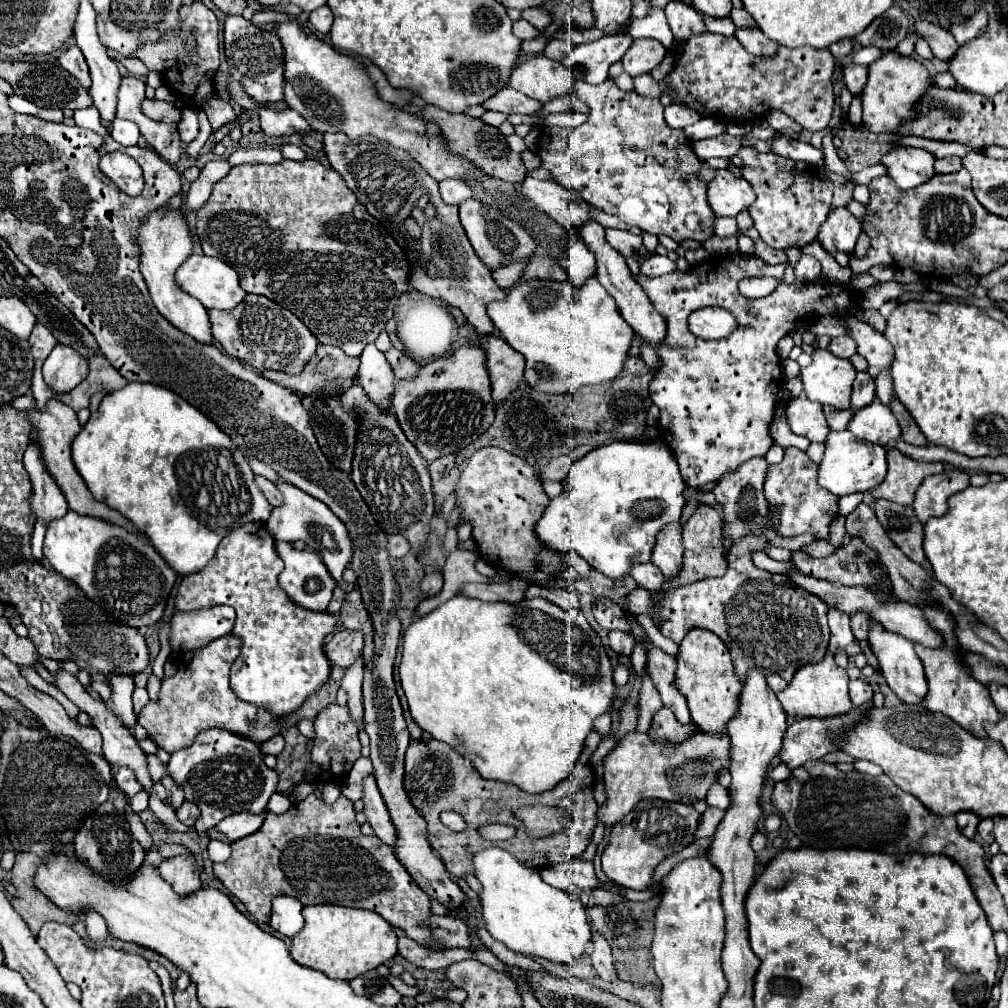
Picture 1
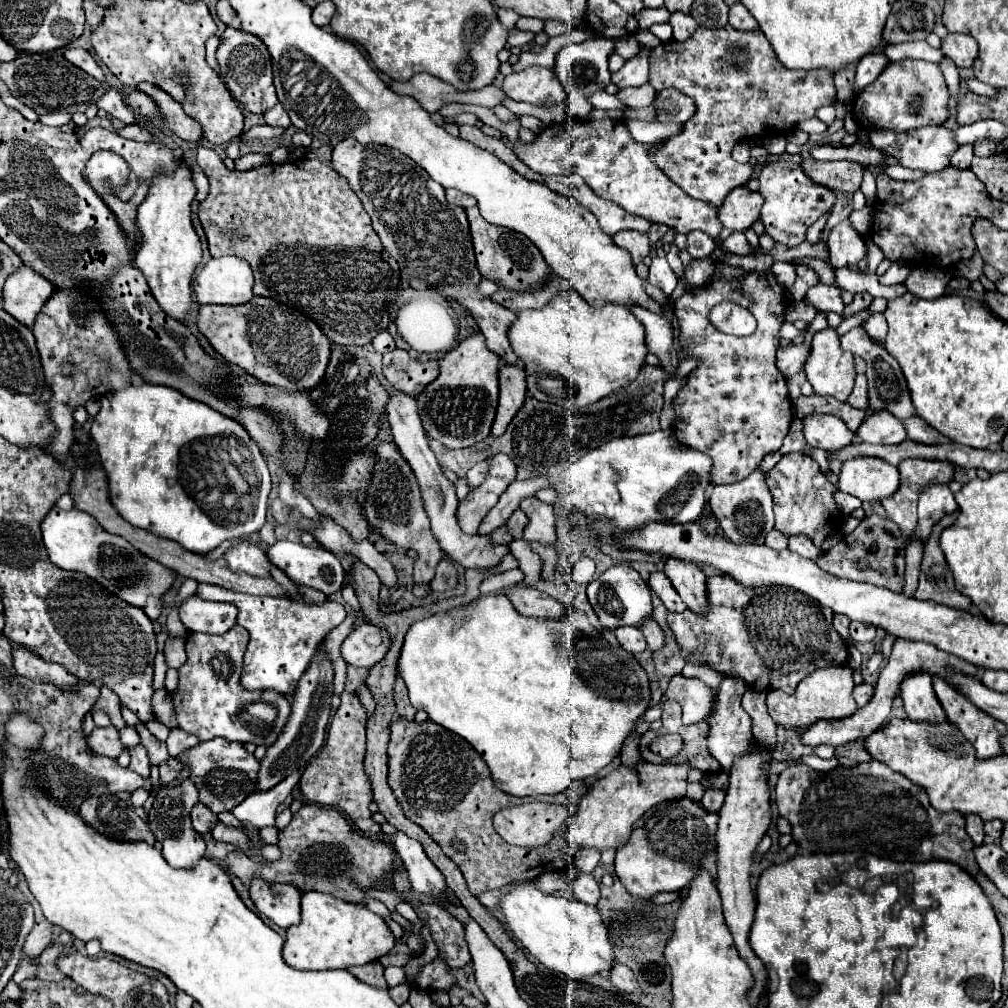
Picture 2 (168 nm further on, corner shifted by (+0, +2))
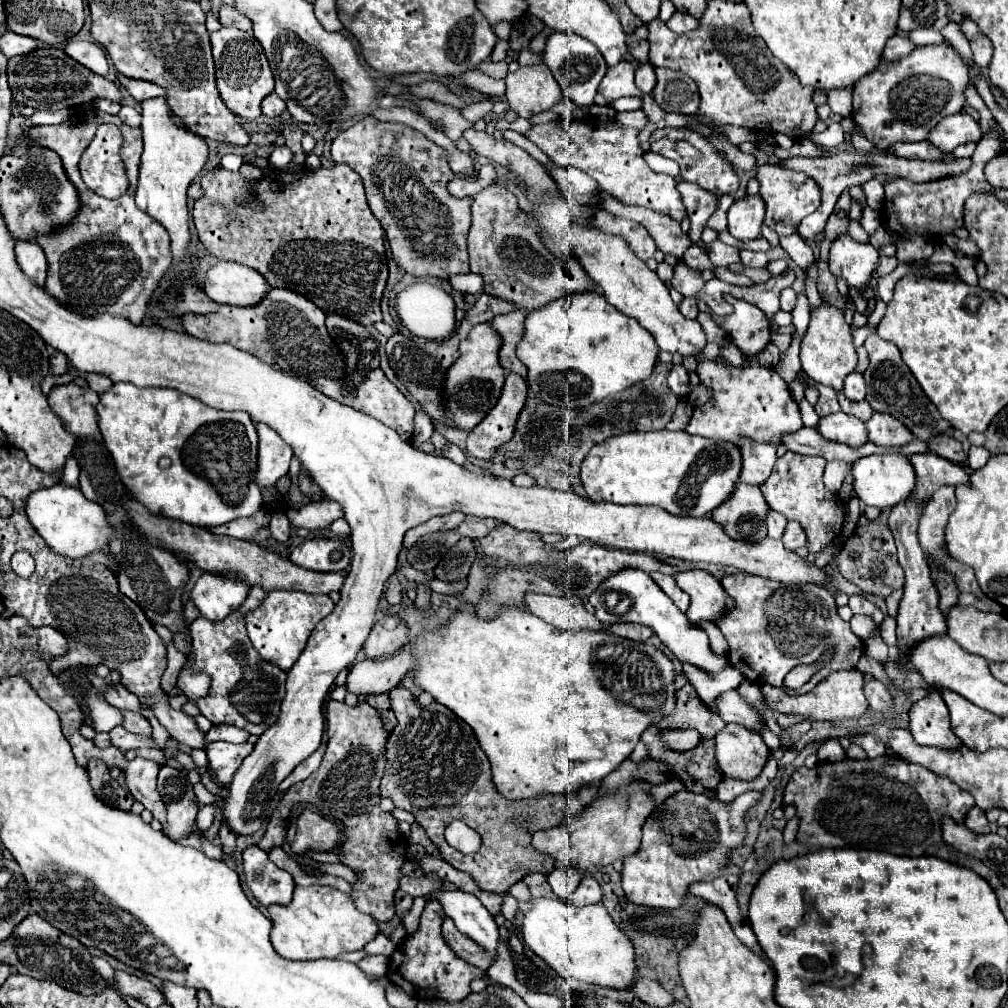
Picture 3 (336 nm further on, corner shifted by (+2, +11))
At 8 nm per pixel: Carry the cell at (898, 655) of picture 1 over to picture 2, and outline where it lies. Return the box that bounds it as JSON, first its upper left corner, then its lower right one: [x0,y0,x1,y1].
[899,673,945,721]

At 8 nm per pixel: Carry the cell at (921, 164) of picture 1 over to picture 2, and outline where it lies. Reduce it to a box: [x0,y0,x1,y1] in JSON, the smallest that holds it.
[871,125,959,173]

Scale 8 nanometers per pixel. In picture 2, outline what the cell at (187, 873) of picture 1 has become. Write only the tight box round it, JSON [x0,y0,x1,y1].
[149,779,205,869]

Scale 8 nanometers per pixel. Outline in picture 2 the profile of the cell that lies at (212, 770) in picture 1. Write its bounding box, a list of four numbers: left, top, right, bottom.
[177,739,259,813]

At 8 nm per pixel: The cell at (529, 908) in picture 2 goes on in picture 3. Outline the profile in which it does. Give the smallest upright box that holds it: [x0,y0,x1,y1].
[523,898,637,990]

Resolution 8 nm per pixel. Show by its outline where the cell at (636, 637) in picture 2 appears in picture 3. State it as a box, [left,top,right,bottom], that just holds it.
[607,624,653,642]

